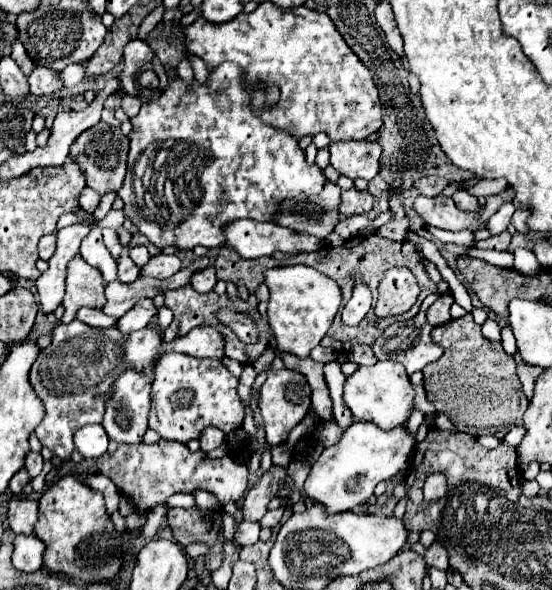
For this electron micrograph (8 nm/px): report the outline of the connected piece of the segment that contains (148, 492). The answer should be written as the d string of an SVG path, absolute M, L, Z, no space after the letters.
M159 440L153 446L147 444L121 444L115 454L103 454L97 458L97 468L101 474L111 478L119 492L127 494L137 510L145 512L159 504L165 504L169 496L177 492L193 492L193 490L207 490L217 496L221 504L237 502L243 498L247 488L247 464L225 456L217 460L207 460L201 450L191 452L185 444L173 440Z

